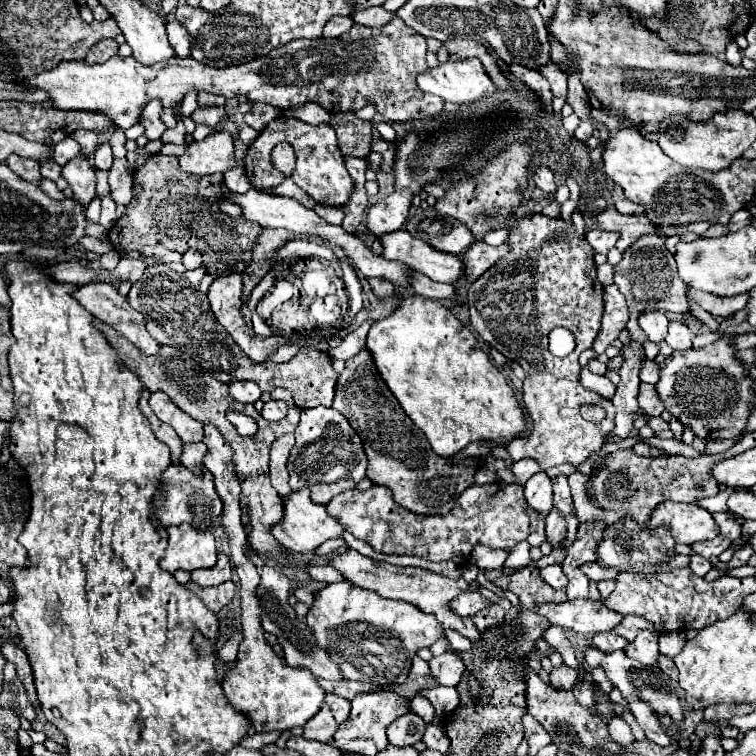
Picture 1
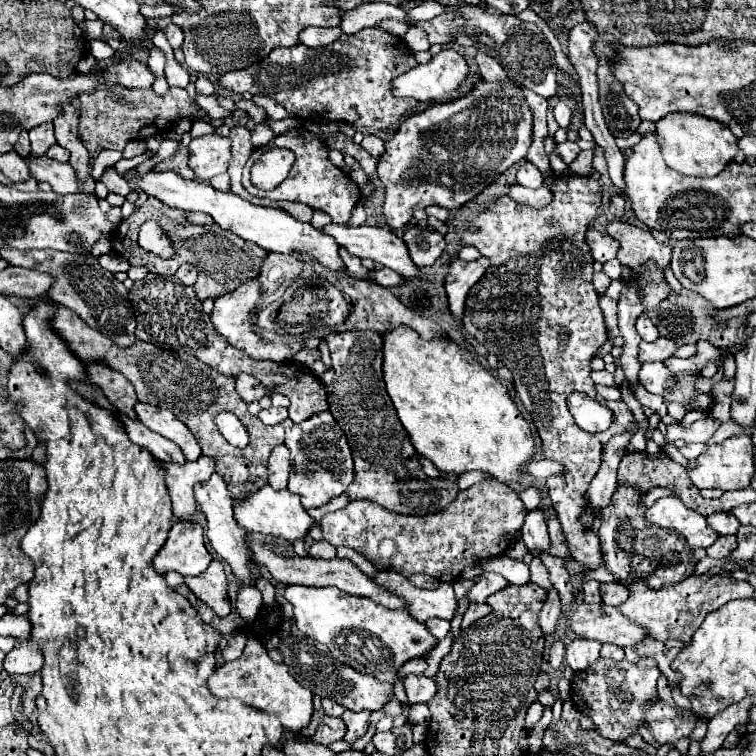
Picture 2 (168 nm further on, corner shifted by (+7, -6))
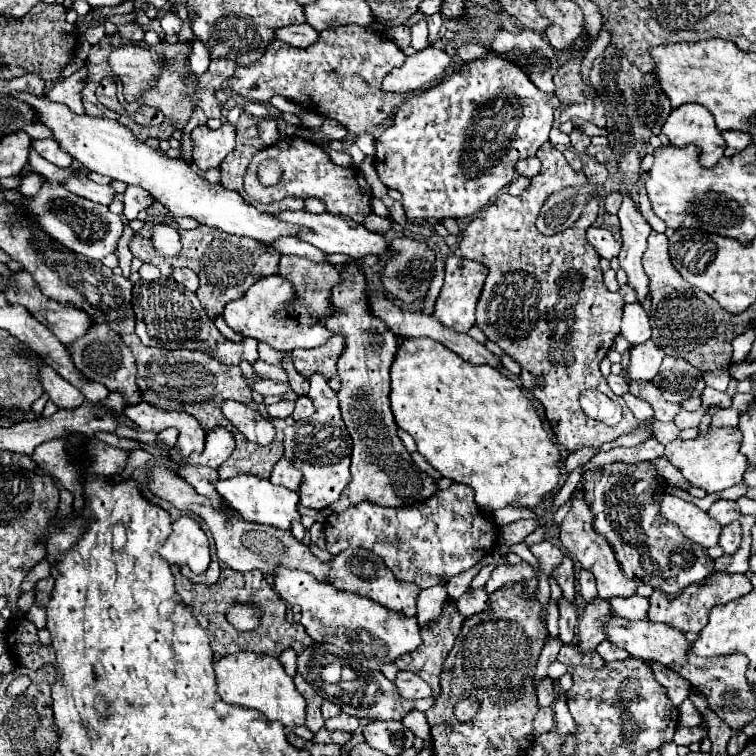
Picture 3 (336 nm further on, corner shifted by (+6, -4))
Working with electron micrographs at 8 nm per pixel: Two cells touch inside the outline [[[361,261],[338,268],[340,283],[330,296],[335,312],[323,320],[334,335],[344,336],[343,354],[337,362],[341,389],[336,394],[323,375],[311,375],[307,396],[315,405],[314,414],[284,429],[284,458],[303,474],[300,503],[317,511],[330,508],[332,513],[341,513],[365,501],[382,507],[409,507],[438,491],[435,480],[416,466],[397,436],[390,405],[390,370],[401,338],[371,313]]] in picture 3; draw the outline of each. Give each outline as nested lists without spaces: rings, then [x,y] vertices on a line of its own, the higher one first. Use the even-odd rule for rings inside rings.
[[[361,261],[346,262],[338,268],[340,283],[331,290],[330,296],[335,312],[323,320],[334,335],[344,336],[343,354],[337,362],[341,381],[337,397],[343,423],[352,441],[350,482],[341,498],[330,506],[332,513],[344,512],[365,501],[382,507],[409,507],[425,502],[438,491],[435,480],[416,466],[397,436],[398,427],[390,405],[390,370],[401,338],[371,313]]]
[[[321,374],[308,378],[310,390],[307,396],[315,405],[314,414],[305,421],[296,422],[284,429],[284,458],[303,474],[298,494],[305,508],[321,511],[330,508],[341,498],[350,482],[352,441],[342,420],[339,399]]]

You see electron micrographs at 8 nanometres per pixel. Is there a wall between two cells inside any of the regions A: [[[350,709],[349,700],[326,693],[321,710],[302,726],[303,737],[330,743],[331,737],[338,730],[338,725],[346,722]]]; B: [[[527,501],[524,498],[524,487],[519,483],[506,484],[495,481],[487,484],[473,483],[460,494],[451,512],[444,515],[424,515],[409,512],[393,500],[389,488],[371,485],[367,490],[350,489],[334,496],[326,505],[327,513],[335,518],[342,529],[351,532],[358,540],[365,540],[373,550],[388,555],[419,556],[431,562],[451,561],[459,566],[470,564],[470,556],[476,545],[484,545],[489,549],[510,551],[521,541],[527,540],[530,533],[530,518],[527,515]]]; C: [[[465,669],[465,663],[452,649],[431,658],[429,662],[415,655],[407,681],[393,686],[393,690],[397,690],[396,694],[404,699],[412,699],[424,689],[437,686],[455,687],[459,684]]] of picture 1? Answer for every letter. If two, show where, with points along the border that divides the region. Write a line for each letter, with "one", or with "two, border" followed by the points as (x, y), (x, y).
A: two, border (324, 703), (330, 708), (332, 717), (337, 725)
B: one
C: two, border (428, 662), (429, 674), (438, 685)

